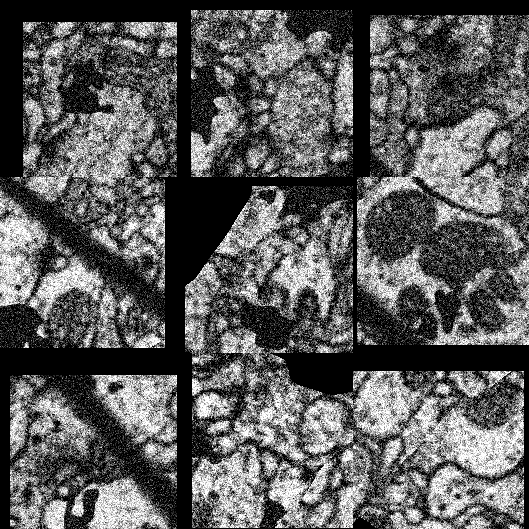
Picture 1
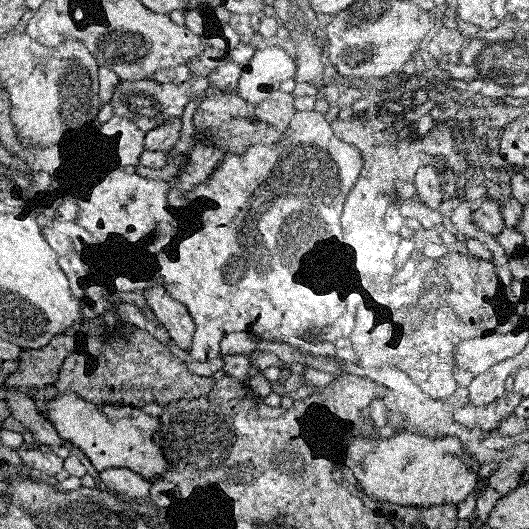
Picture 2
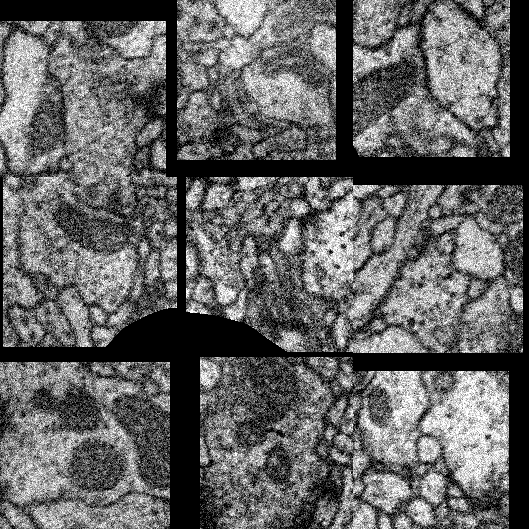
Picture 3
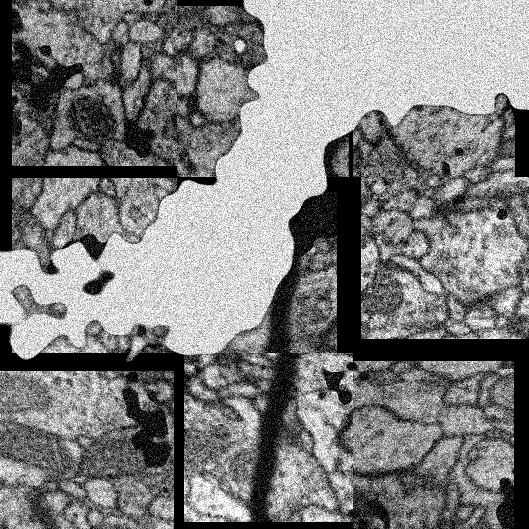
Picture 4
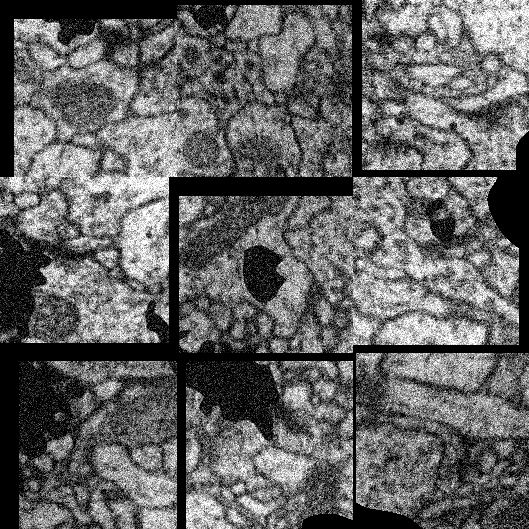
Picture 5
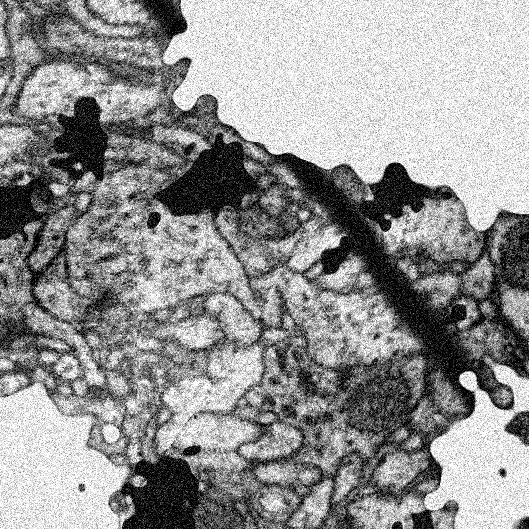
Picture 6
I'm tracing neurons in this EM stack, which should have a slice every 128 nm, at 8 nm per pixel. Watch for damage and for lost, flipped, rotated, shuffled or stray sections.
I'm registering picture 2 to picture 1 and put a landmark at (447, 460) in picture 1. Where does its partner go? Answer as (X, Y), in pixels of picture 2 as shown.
(18, 89)

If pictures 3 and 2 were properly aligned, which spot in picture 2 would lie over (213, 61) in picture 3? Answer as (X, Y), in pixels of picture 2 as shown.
(314, 114)

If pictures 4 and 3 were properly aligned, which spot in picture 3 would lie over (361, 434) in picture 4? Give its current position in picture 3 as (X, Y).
(470, 56)

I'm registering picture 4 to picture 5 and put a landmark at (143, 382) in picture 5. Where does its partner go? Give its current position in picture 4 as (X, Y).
(107, 436)

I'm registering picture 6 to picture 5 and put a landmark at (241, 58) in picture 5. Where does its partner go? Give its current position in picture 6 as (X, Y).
(260, 394)

